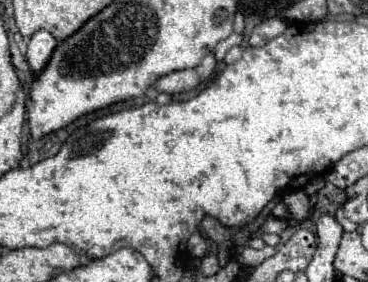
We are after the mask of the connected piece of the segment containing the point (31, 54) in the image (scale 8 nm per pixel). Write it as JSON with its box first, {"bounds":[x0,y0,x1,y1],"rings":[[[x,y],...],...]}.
{"bounds":[27,31,57,73],"rings":[[[49,31],[33,33],[33,37],[29,39],[29,45],[27,45],[27,59],[35,73],[39,73],[47,65],[55,45],[57,45],[57,41]]]}

